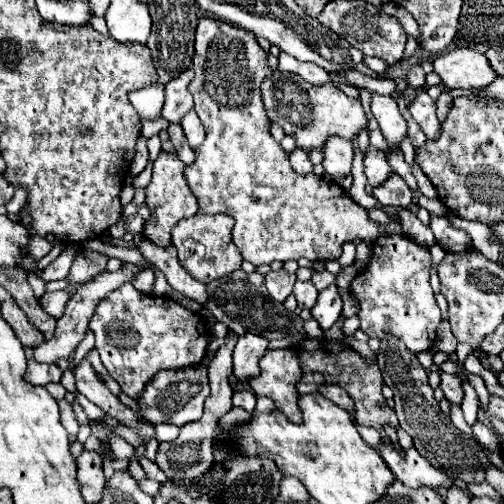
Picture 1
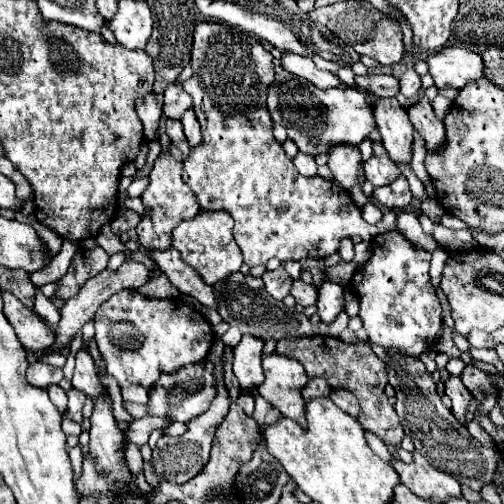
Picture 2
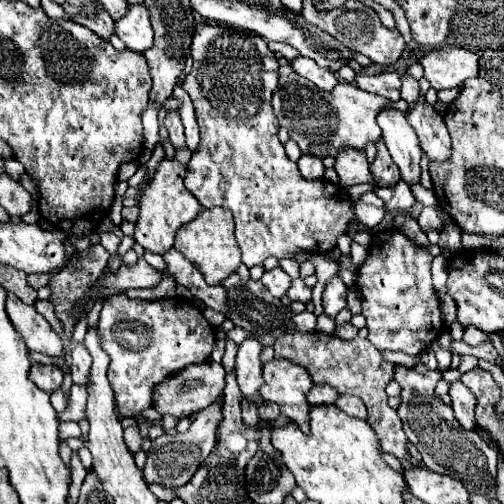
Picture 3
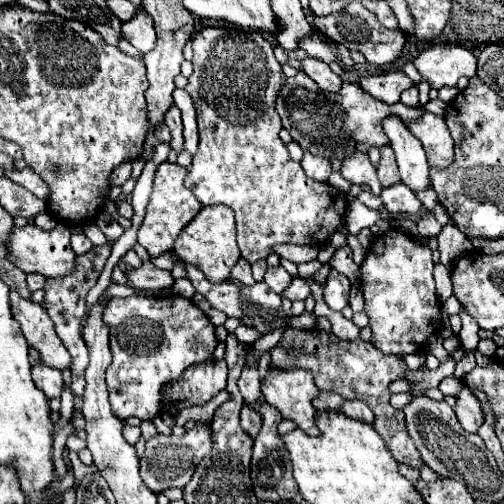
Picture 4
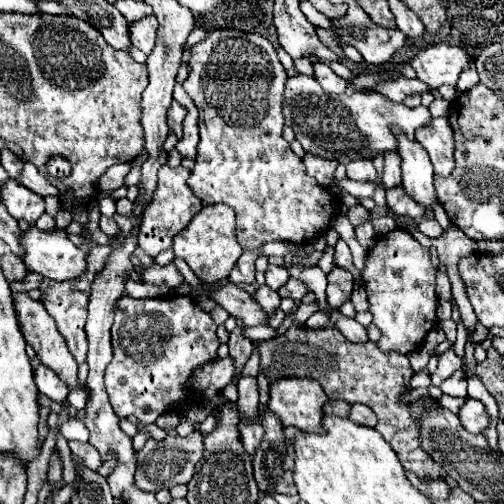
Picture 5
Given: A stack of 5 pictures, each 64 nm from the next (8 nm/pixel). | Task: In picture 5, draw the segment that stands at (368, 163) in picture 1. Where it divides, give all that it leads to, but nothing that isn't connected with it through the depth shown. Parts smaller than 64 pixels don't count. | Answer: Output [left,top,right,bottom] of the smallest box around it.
[382,152,400,188]

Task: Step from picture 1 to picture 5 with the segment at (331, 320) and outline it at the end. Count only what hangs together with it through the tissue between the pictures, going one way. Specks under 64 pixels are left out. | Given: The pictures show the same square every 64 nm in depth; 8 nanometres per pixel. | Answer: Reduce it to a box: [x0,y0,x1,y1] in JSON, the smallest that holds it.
[326,268,354,310]

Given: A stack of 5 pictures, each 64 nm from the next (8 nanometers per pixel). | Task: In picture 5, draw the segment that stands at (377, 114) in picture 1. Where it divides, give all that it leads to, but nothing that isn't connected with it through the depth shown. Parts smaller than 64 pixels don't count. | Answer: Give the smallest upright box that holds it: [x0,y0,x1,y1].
[396,132,438,208]

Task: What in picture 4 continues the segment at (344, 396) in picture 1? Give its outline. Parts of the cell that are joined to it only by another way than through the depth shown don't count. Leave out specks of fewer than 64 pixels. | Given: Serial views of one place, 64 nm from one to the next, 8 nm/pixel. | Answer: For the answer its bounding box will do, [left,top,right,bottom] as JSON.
[340,400,374,424]

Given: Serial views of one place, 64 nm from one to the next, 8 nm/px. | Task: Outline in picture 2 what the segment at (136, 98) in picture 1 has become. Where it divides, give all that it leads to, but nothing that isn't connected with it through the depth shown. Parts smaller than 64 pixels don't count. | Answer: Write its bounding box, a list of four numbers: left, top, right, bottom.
[136,92,162,142]

